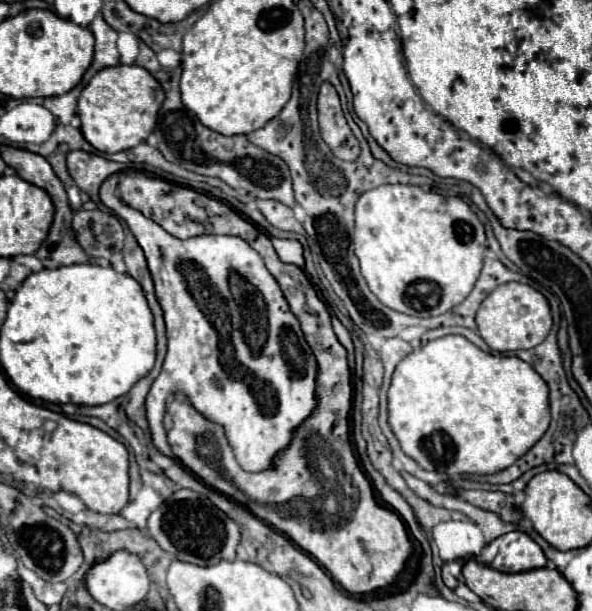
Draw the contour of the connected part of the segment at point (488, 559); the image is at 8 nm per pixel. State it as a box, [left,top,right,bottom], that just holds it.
[477,531,547,573]

